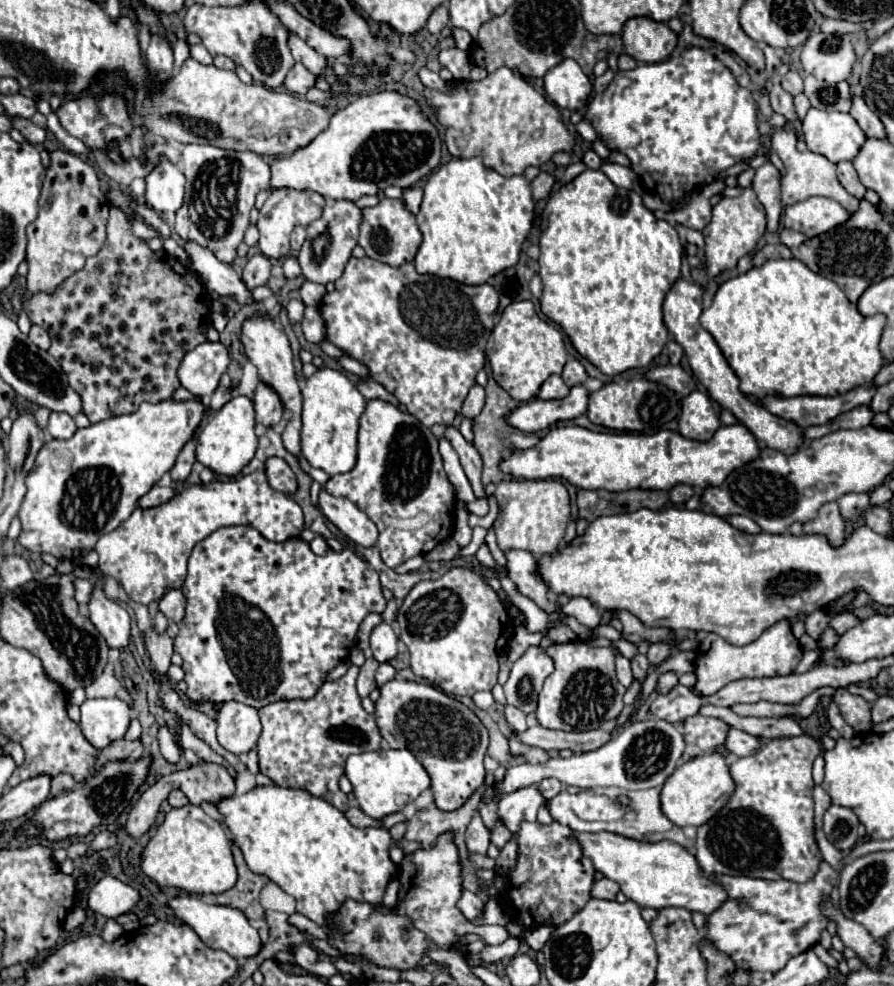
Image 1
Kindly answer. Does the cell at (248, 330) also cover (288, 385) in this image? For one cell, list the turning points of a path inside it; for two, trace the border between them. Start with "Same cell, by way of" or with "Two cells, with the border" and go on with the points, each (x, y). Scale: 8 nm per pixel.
Same cell, by way of (249, 331)

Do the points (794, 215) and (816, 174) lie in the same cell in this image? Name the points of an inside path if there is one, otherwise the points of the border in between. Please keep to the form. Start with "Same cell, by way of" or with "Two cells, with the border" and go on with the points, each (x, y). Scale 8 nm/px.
Two cells, with the border (785, 206), (800, 203), (800, 201), (805, 201), (808, 197), (820, 196), (837, 201), (851, 214)

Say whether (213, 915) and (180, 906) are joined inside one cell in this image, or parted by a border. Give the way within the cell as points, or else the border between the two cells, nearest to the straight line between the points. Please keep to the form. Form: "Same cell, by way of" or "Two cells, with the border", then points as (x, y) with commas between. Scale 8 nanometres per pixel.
Same cell, by way of (197, 920)

